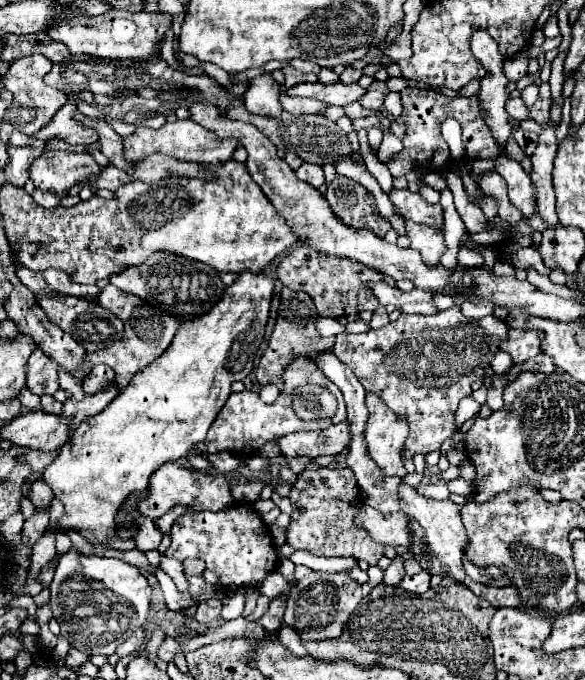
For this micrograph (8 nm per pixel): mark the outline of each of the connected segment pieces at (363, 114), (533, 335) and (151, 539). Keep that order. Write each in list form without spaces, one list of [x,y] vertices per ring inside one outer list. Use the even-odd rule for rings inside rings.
[[[360,102],[348,104],[344,110],[346,110],[346,116],[348,116],[348,118],[368,118],[368,116],[378,116],[378,118],[382,118],[382,116],[384,116],[380,110],[364,108]]]
[[[510,330],[508,340],[502,342],[502,350],[508,352],[516,364],[520,364],[540,354],[542,340],[542,330]]]
[[[140,518],[138,520],[138,526],[140,526],[140,532],[136,534],[136,548],[140,552],[148,552],[148,550],[154,550],[158,548],[162,536],[160,532],[156,530],[154,522],[150,518]]]

